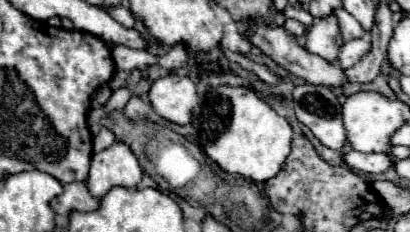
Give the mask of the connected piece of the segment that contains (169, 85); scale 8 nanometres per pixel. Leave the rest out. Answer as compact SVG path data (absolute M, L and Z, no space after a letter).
M167 74L153 82L149 98L153 110L173 124L189 124L193 118L193 108L199 102L193 78L179 74Z

